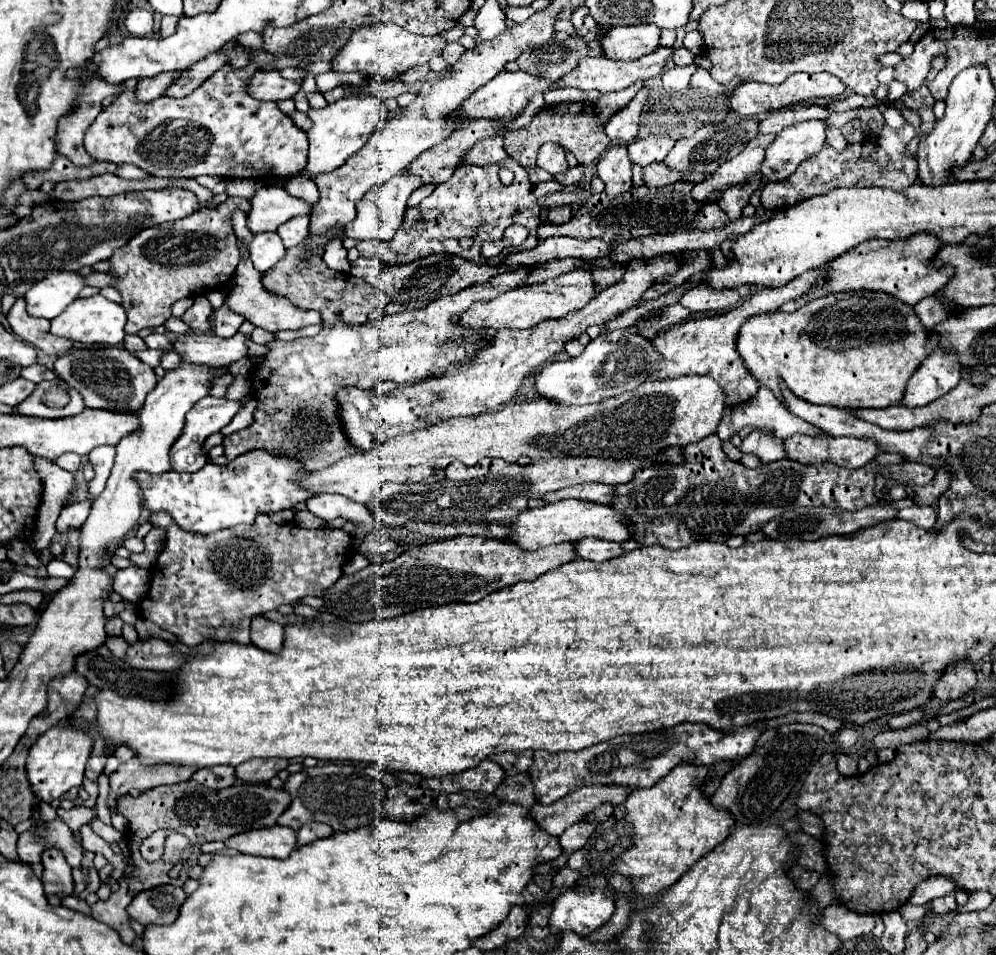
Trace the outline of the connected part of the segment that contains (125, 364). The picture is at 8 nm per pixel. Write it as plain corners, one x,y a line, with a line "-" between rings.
118,346
104,348
70,348
54,364
54,372
72,388
76,388
86,408
110,412
140,412
144,398
156,386
156,374
150,366
140,362
134,354

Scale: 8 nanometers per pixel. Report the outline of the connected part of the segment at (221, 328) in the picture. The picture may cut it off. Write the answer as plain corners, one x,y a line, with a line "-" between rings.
222,306
214,312
214,324
212,324
212,332
220,338
230,338
238,332
240,324
244,322
242,316
228,312
228,306

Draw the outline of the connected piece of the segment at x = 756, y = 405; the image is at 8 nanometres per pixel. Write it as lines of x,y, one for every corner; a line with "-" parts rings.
760,388
760,390
756,392
756,396
750,398
748,402
744,402
744,404
738,404
738,406
734,406
734,408
732,408
732,406
726,408
726,410
724,410
724,416
722,416
720,424
718,424
716,434
720,436
720,440
730,440
740,428
744,428
744,426
764,428
766,422
768,422
768,430
774,430
774,436
776,436
776,438
788,438
788,436
792,436
792,434
806,434
806,436
822,436
822,434
824,434
820,428
816,428
816,426
804,422
802,418
794,416
782,402
776,400
776,396
774,396
768,388

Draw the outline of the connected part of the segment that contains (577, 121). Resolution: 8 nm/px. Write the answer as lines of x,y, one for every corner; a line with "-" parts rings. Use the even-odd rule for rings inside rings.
578,102
578,104
570,104
570,108
562,106
554,112
542,110
540,114
536,114
536,120
530,126
506,134
506,150
530,150
530,164
534,164
540,144
552,140
552,142
568,148
578,158
580,164
594,162
596,158
600,158
604,154
604,150
610,144
610,138
604,134
604,126
600,124
600,118
594,112
584,112
584,110
594,110
594,106
-
512,134
520,134
520,144
518,144
516,136
512,136

